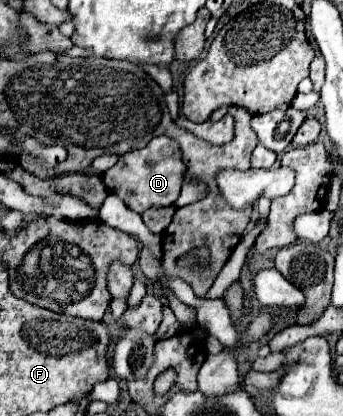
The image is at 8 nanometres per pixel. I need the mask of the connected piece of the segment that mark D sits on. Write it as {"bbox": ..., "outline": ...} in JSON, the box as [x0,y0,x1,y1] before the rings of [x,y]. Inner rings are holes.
{"bbox":[104,136,184,214],"outline":[[[156,136],[150,140],[150,144],[142,150],[134,150],[130,154],[124,154],[116,166],[112,166],[110,170],[104,172],[104,184],[110,192],[114,192],[116,196],[120,196],[124,200],[124,204],[142,214],[144,210],[148,210],[150,206],[170,206],[176,202],[176,198],[180,196],[180,188],[184,182],[184,160],[178,148],[178,142],[174,142],[168,136]],[[164,146],[172,146],[174,154],[170,158],[162,156],[162,148]]]}

